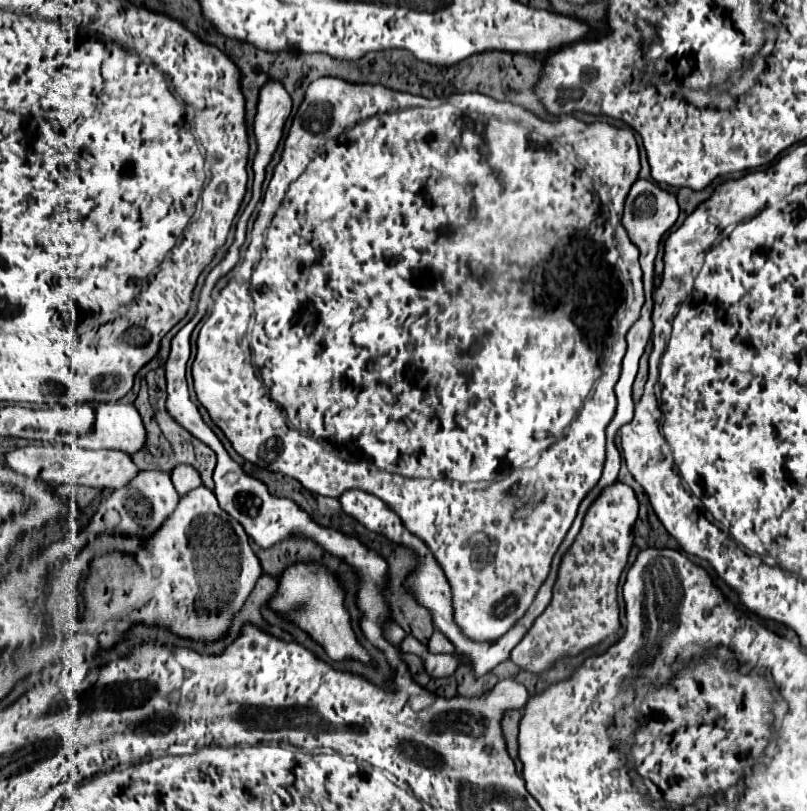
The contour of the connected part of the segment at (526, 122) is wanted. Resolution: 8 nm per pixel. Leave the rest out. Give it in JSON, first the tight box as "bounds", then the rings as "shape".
{"bounds":[193,77,645,643],"shape":[[[337,77],[315,79],[307,87],[305,99],[293,117],[293,125],[291,125],[289,135],[285,139],[281,161],[275,167],[273,181],[269,185],[269,191],[265,193],[265,199],[269,199],[269,201],[271,201],[269,193],[279,193],[279,195],[283,193],[283,201],[279,201],[279,209],[275,209],[269,225],[265,229],[261,229],[261,233],[265,233],[265,239],[263,239],[259,263],[255,265],[255,269],[251,269],[251,275],[247,277],[245,275],[245,259],[241,259],[241,263],[231,271],[231,279],[221,289],[209,319],[203,323],[203,327],[199,331],[197,359],[193,361],[193,381],[197,385],[197,399],[209,411],[213,423],[231,441],[233,449],[241,457],[245,457],[247,461],[251,461],[263,469],[279,471],[283,475],[297,479],[311,493],[319,493],[325,497],[339,497],[347,489],[361,489],[365,493],[379,497],[391,511],[395,511],[399,515],[405,529],[411,531],[415,537],[419,537],[429,547],[429,551],[433,553],[433,557],[441,565],[445,577],[451,585],[453,621],[459,627],[459,631],[471,641],[477,641],[477,643],[497,641],[527,613],[539,587],[543,585],[543,581],[549,575],[551,559],[553,559],[555,551],[559,549],[563,537],[567,535],[567,531],[569,531],[569,527],[577,515],[579,503],[597,485],[597,481],[601,477],[603,463],[605,463],[605,429],[607,429],[609,421],[613,419],[617,405],[614,387],[619,379],[622,360],[626,352],[627,329],[637,321],[645,302],[639,250],[631,242],[625,228],[617,219],[623,214],[629,187],[637,179],[639,169],[641,169],[639,149],[637,149],[637,141],[635,141],[633,133],[629,129],[617,129],[605,121],[595,121],[591,125],[581,123],[579,119],[561,119],[557,123],[547,123],[547,121],[541,121],[539,117],[535,117],[533,113],[529,113],[527,109],[519,109],[517,105],[511,105],[511,103],[499,103],[499,101],[485,97],[485,95],[479,95],[479,93],[453,93],[451,97],[427,99],[415,97],[415,95],[403,93],[403,91],[391,91],[387,87],[381,87],[381,85],[355,85],[355,83],[347,83],[343,79],[337,79]]]}

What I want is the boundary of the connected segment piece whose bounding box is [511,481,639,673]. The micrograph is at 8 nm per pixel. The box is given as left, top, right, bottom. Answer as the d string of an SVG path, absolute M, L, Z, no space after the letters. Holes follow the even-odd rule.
M619 481L607 487L593 501L575 543L561 561L551 605L541 613L539 619L535 619L533 627L511 651L511 661L515 665L529 673L543 673L553 669L553 663L559 659L575 657L619 631L617 583L633 547L633 525L637 519L637 509L639 503L633 489ZM589 617L591 621L595 617L593 625L587 623Z

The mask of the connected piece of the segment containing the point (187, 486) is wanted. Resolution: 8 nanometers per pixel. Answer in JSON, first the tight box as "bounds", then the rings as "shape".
{"bounds":[171,463,201,495],"shape":[[[181,463],[177,465],[173,471],[171,471],[171,479],[173,479],[173,485],[177,489],[179,495],[195,489],[201,485],[201,477],[197,473],[197,469],[193,465],[187,465],[187,463]]]}

